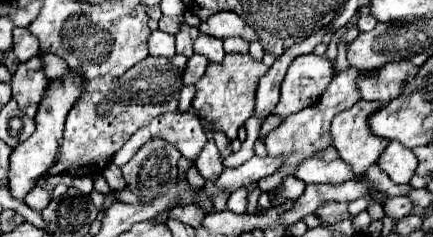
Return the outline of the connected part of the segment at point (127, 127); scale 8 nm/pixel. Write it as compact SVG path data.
M181 54L173 58L147 56L119 78L85 80L83 94L67 116L63 144L55 164L49 168L49 174L101 174L109 166L113 154L123 146L123 142L127 142L127 138L131 138L131 134L135 134L135 130L147 126L155 116L177 108L185 62L187 58Z

